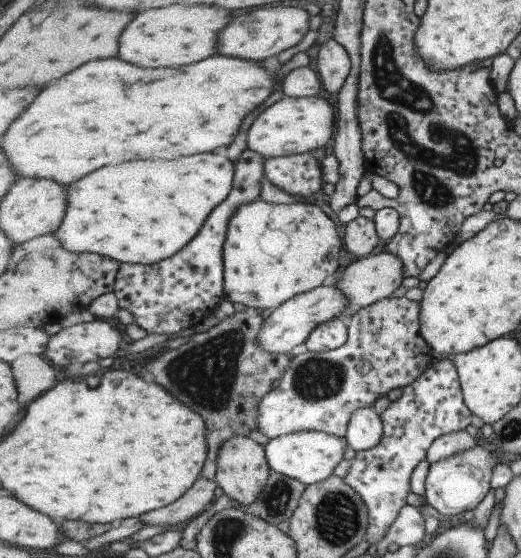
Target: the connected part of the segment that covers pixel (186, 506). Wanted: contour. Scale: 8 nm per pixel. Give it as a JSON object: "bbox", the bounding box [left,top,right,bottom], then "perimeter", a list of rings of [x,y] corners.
{"bbox":[140,476,220,527],"perimeter":[[[200,476],[198,481],[177,502],[140,517],[145,526],[182,527],[201,514],[220,494],[218,482]]]}

